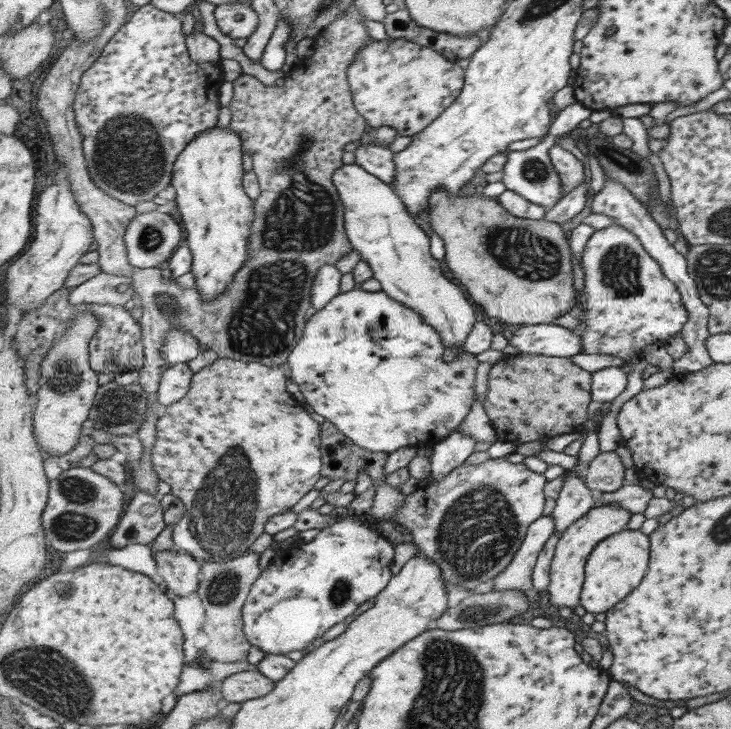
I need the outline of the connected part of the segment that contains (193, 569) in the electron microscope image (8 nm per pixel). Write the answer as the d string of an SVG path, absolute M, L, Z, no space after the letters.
M157 551L154 554L157 572L179 596L190 595L198 590L202 562L187 551Z

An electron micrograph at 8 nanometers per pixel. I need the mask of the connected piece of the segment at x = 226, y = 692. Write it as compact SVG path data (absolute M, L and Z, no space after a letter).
M257 668L231 674L222 682L222 701L243 704L254 698L267 697L276 689L276 683Z

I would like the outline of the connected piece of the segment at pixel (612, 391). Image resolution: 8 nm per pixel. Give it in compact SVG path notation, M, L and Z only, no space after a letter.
M619 367L605 368L594 372L592 382L592 399L602 404L613 402L623 394L627 386L627 372Z

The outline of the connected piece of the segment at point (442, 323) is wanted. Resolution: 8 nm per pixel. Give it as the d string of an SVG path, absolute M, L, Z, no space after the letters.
M355 163L337 170L333 182L347 212L345 228L349 241L361 255L361 260L369 262L383 291L411 307L425 323L436 327L447 348L460 346L455 357L463 358L468 352L466 341L477 323L475 308L465 292L443 274L441 262L431 254L431 238L415 222L415 217L405 207L405 200L391 185Z

